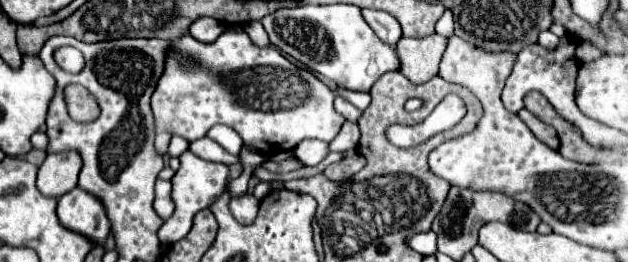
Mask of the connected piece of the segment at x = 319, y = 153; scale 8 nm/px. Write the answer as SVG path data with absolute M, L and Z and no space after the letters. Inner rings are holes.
M303 140L295 152L305 166L317 166L329 154L329 144L321 140Z

